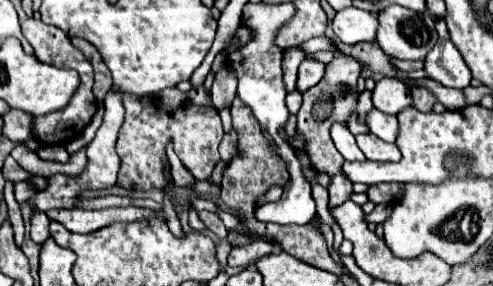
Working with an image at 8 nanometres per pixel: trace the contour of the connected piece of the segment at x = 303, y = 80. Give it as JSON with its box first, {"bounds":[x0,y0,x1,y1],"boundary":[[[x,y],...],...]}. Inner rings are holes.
{"bounds":[296,59,324,93],"boundary":[[[304,59],[298,67],[298,83],[296,83],[296,91],[304,93],[308,91],[310,87],[314,87],[320,79],[322,79],[322,73],[324,73],[324,65],[318,63],[318,61],[308,61]]]}

